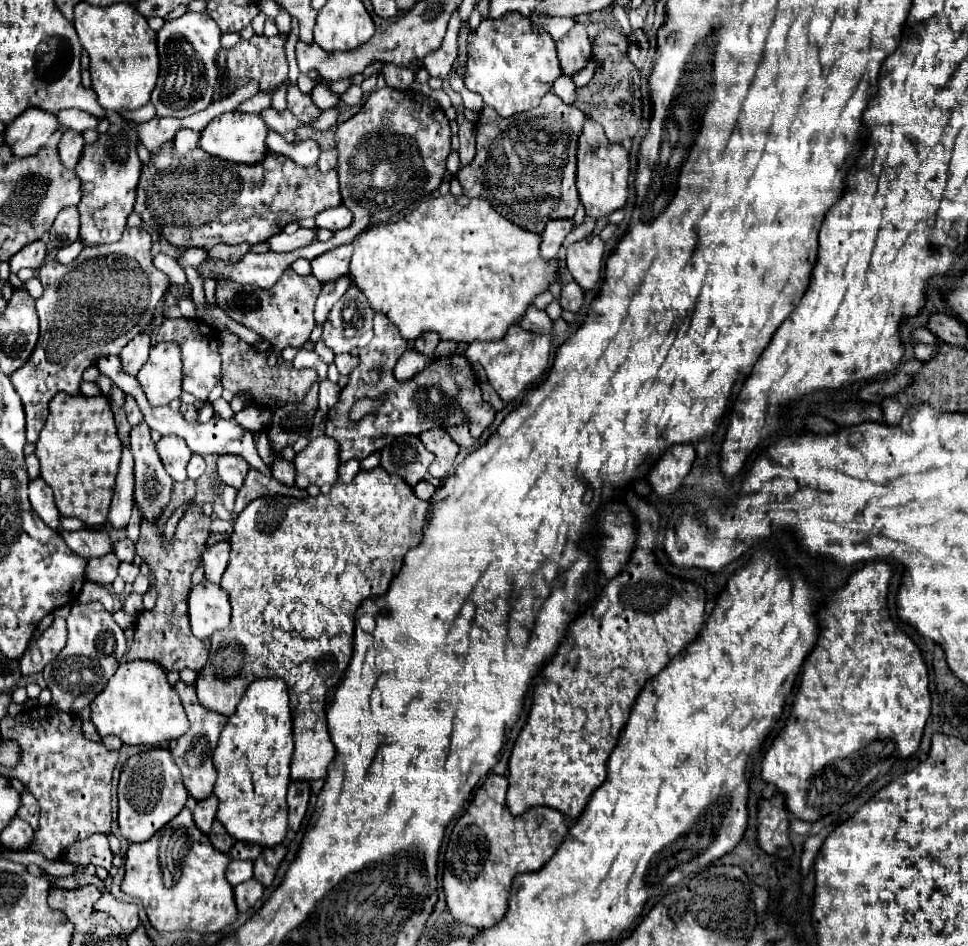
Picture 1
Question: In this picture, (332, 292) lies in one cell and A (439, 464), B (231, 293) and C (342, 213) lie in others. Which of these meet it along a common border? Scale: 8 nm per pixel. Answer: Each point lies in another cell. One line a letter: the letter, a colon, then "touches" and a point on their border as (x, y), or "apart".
A: apart
B: touches (314, 304)
C: apart

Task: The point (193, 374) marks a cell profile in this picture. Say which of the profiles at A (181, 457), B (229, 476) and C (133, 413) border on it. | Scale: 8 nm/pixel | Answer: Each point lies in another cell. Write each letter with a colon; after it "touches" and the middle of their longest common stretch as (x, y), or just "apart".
A: apart
B: apart
C: apart

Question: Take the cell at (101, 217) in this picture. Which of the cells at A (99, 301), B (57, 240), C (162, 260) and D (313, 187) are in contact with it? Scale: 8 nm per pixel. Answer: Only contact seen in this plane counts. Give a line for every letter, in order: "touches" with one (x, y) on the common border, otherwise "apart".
A: touches (107, 243)
B: touches (79, 221)
C: apart
D: touches (136, 186)

